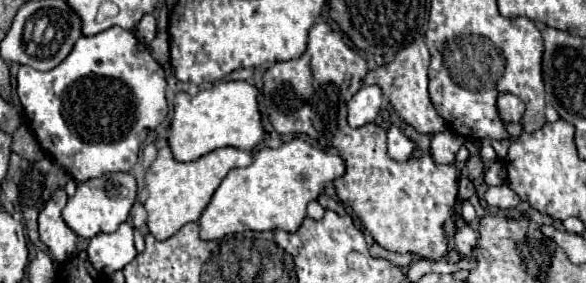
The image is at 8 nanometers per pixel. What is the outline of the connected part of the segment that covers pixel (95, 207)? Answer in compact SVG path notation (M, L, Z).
M113 172L113 176L101 176L97 180L85 180L77 186L77 192L63 208L65 224L81 238L93 238L99 232L115 232L135 202L137 184L129 172Z

